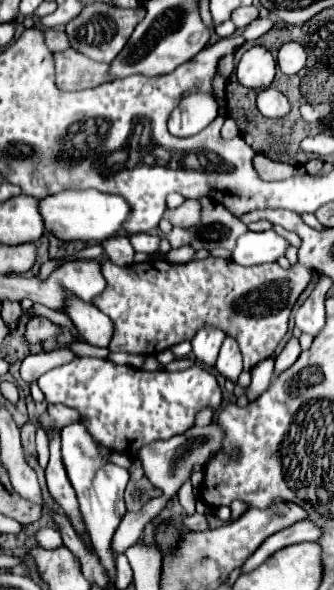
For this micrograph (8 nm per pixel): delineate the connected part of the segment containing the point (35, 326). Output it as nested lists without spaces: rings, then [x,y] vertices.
[[[32,317],[26,327],[26,341],[30,345],[44,343],[46,339],[56,339],[56,333],[58,333],[58,327],[52,321],[42,317]]]

